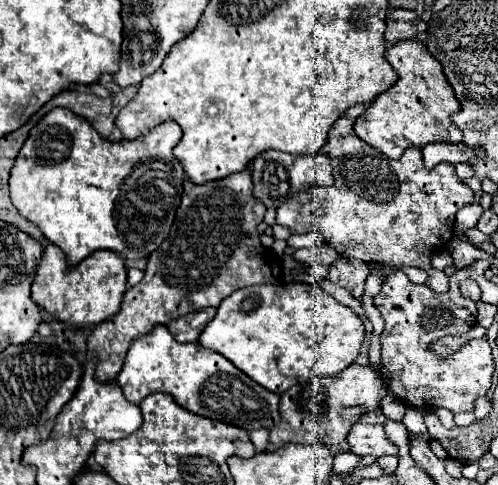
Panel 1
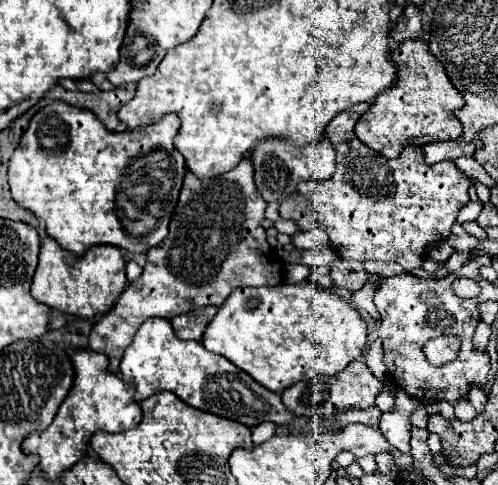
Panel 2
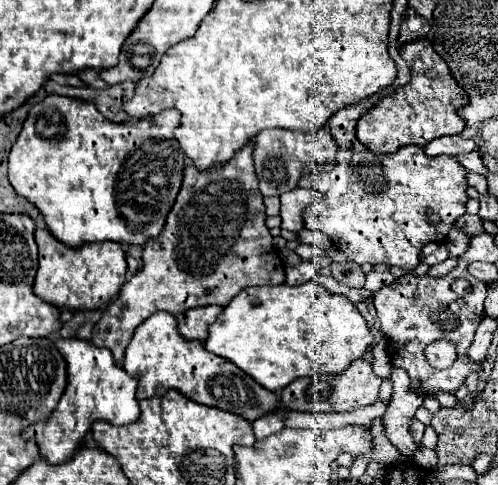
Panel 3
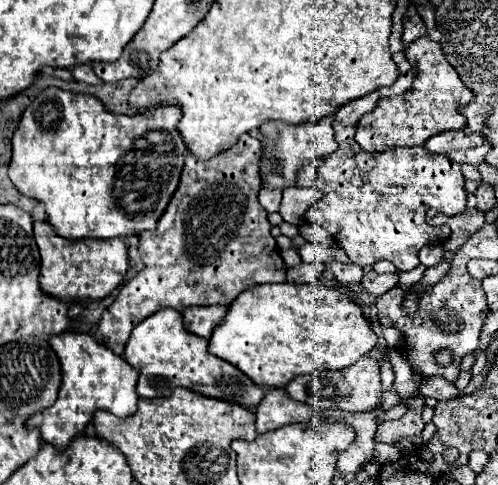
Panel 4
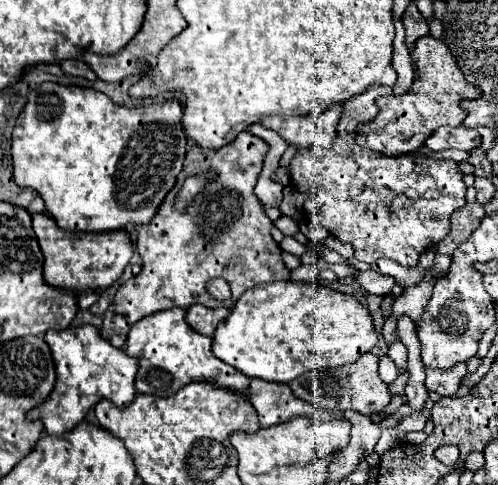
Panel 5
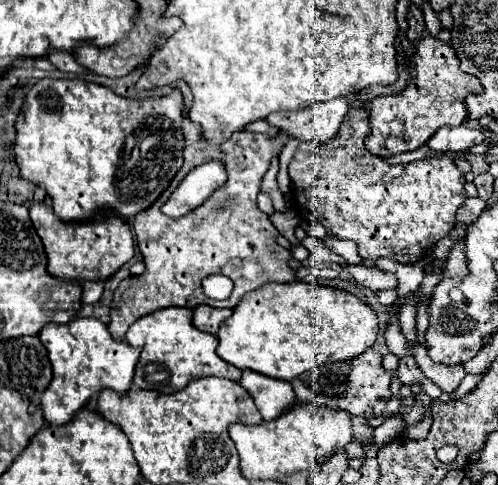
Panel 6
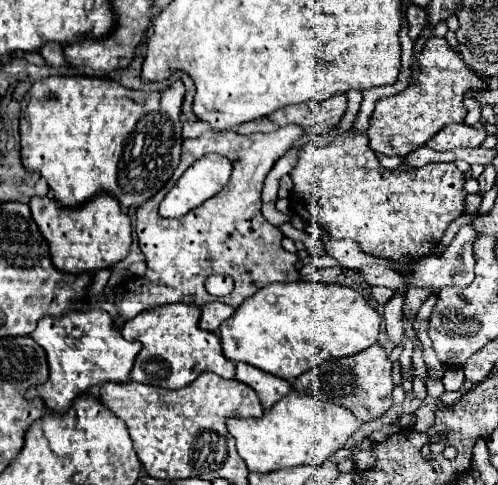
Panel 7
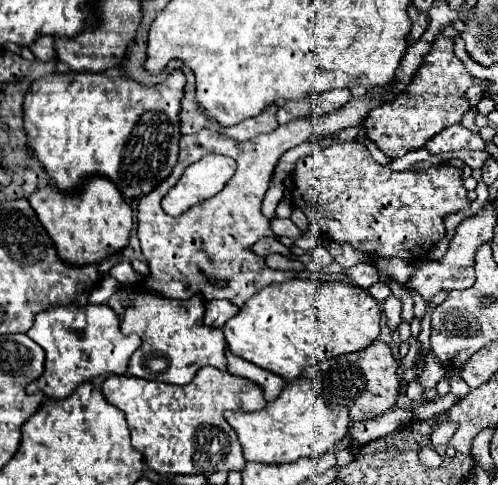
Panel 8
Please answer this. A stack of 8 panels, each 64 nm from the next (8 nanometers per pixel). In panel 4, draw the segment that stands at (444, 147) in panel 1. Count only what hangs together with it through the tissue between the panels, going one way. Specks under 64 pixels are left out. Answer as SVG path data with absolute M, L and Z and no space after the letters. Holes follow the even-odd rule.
M446 130L446 132L440 132L438 136L432 136L424 146L426 150L434 154L452 152L452 150L468 150L474 146L482 146L482 136L480 134L468 136L464 130Z

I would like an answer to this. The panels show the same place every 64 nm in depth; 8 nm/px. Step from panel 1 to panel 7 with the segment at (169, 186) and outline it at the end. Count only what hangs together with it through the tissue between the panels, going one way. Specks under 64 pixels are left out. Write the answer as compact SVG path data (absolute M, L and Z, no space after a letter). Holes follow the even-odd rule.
M50 76L36 80L24 98L20 118L22 164L30 172L38 170L48 180L48 186L62 206L84 204L84 200L90 200L100 190L108 190L124 210L132 206L138 208L168 182L180 162L182 100L182 80L176 80L168 90L158 92L132 90L116 80L88 76Z

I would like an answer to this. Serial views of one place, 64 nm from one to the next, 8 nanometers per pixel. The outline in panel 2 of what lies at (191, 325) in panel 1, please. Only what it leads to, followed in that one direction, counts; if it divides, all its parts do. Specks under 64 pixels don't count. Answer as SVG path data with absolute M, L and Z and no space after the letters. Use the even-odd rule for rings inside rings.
M204 306L198 310L192 310L188 314L180 314L172 320L174 332L180 340L196 340L202 342L204 330L206 326L212 322L212 318L216 316L218 308L216 306Z

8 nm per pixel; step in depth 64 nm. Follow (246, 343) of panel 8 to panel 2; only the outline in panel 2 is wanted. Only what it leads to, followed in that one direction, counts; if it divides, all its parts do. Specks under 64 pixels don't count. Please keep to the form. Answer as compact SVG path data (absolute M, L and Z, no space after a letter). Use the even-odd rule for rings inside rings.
M310 280L300 282L300 284L296 284L296 286L290 286L290 284L283 282L276 286L258 286L258 288L240 288L240 290L236 290L236 292L218 308L218 314L216 314L214 320L208 324L208 328L206 328L206 332L204 332L204 340L202 340L202 344L204 344L206 350L228 358L228 360L234 362L240 370L248 372L258 384L262 384L264 388L272 388L272 392L282 392L282 390L286 390L288 386L292 386L294 382L310 380L310 378L316 378L316 376L336 376L336 374L342 372L352 360L356 360L356 358L362 354L366 342L368 342L368 332L366 332L366 322L362 320L360 312L358 312L350 302L346 302L344 298L340 298L338 294L334 294L334 292L330 292L330 290L320 290L320 288L318 288L314 282L310 282Z

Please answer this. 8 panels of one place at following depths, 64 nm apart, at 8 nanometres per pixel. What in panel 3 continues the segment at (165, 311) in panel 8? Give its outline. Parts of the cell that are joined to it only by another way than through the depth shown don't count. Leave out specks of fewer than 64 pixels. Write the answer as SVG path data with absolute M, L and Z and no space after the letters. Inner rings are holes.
M156 312L148 320L144 320L130 340L124 354L124 370L138 376L138 400L164 396L166 390L180 390L184 396L224 410L232 410L248 420L256 420L258 416L280 406L280 400L274 392L262 388L252 376L244 374L232 362L210 354L200 340L186 340L178 332L178 322L170 312Z

